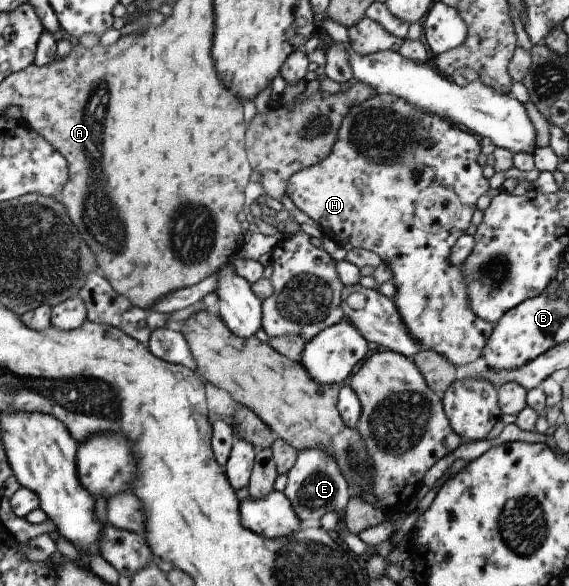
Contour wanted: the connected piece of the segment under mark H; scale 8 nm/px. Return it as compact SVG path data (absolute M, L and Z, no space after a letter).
M376 93L376 95L368 98L364 103L353 105L348 110L338 130L332 151L326 159L294 172L294 175L291 175L287 181L287 195L292 199L294 205L300 211L306 213L310 219L314 219L316 223L319 223L328 236L335 239L343 247L350 245L352 249L360 249L362 247L362 249L373 251L380 257L382 263L386 267L388 266L388 269L391 269L392 278L390 281L397 289L392 301L399 311L408 333L414 340L420 343L422 349L435 351L437 354L445 357L453 366L468 365L468 363L476 361L481 356L482 350L490 334L493 332L493 324L479 318L471 308L467 298L468 286L463 276L462 267L455 266L451 262L453 245L466 233L466 229L470 227L470 220L477 209L476 201L490 189L490 182L482 174L482 166L476 160L481 152L481 143L478 143L476 137L468 133L468 131L462 131L456 124L454 125L439 115L419 110L418 107L412 105L409 101L394 94Z

